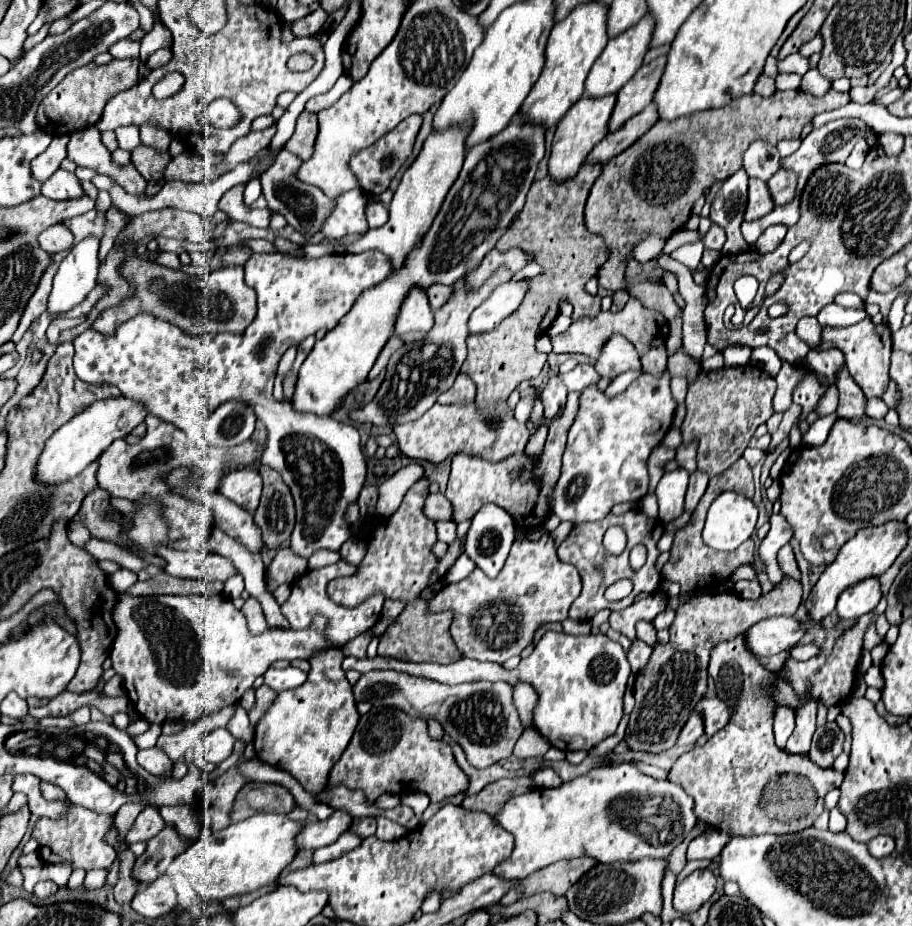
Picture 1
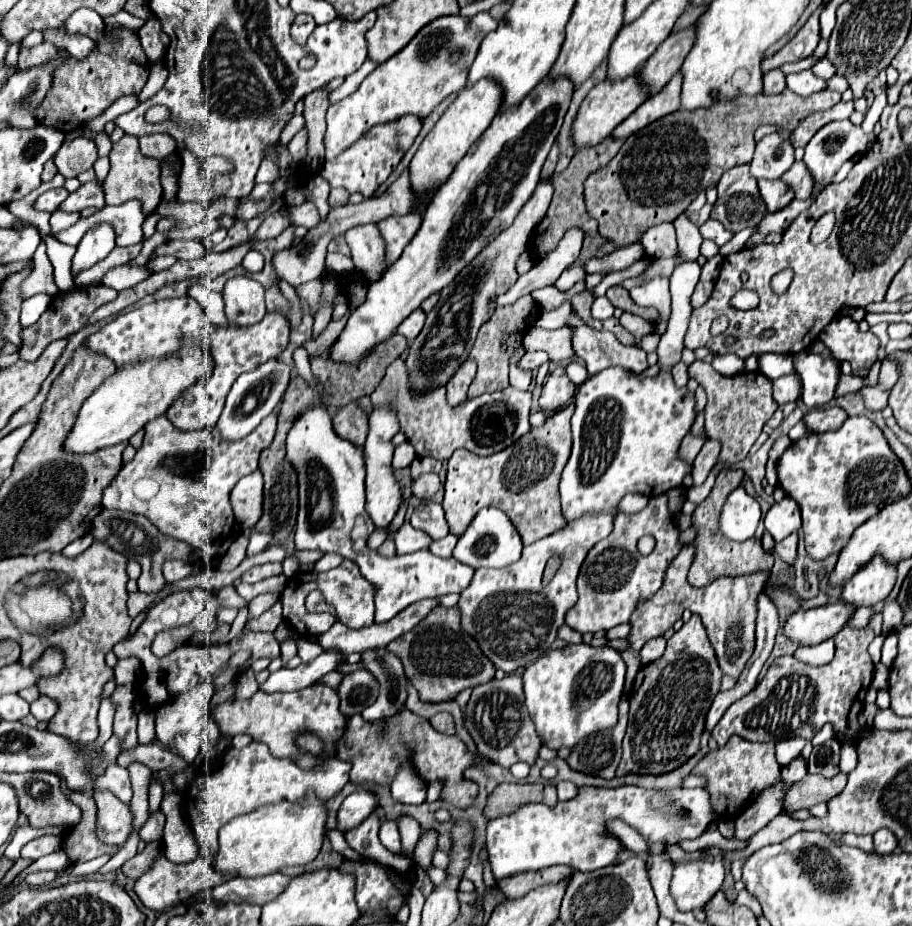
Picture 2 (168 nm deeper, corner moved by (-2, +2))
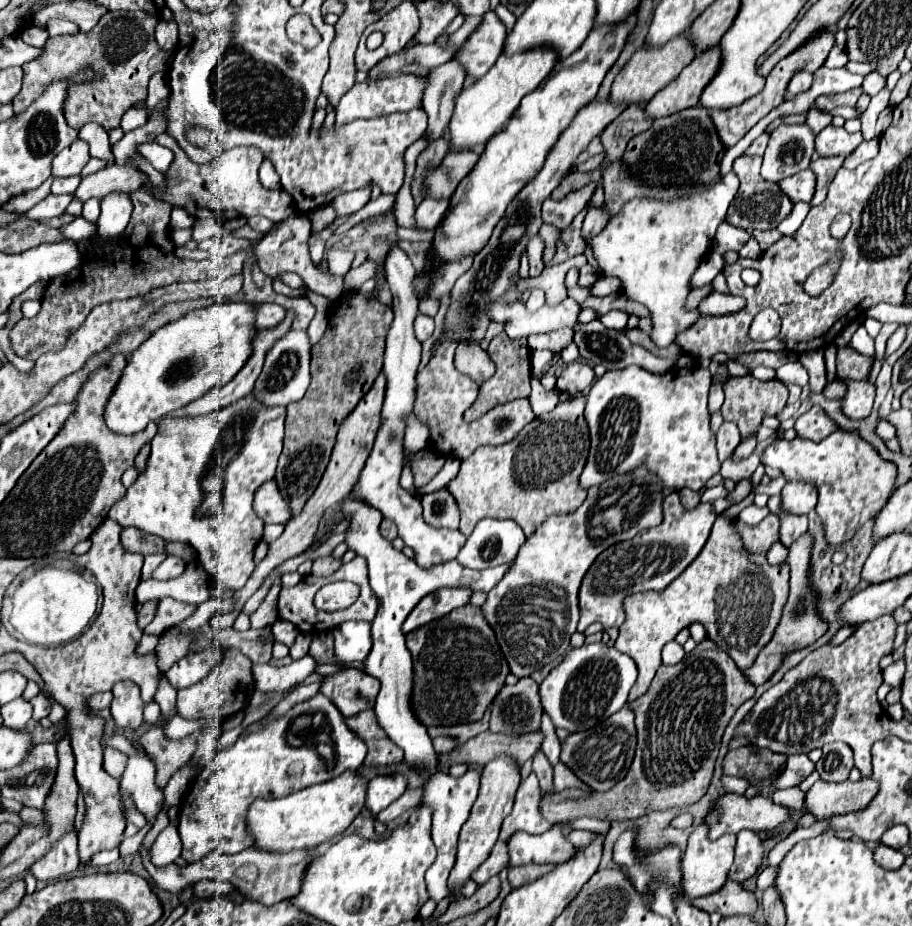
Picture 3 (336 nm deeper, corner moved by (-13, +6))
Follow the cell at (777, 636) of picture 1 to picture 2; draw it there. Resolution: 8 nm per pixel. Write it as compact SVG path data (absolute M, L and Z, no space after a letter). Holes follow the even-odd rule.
M837 602L835 606L819 606L813 610L799 610L791 614L783 626L783 634L787 640L799 646L815 646L823 640L831 638L847 624L853 606L845 606Z

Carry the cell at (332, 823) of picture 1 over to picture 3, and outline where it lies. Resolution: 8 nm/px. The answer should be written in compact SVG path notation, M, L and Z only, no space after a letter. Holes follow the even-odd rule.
M390 774L390 776L374 776L368 784L366 794L366 808L376 816L384 808L388 808L394 800L398 800L406 790L406 776L404 774Z

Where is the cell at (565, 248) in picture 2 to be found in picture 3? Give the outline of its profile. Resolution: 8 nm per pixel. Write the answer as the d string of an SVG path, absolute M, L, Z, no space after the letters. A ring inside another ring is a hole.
M592 206L584 218L584 224L582 224L582 236L584 238L590 238L590 236L596 236L610 220L610 212L608 212L608 206Z

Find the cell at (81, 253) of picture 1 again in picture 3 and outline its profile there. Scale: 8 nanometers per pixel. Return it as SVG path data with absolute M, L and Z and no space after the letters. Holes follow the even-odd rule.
M112 192L112 194L104 196L100 202L102 202L102 212L100 212L100 218L96 222L98 234L104 240L114 240L128 226L128 220L130 220L130 214L132 214L130 194Z

